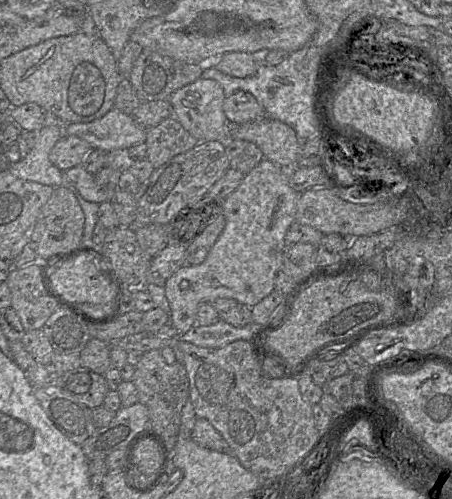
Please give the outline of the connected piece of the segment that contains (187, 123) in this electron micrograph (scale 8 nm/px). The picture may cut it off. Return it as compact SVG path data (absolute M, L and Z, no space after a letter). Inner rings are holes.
M199 78L176 90L168 99L172 116L186 129L198 142L220 141L223 143L231 139L231 123L223 111L225 95L222 87L214 80Z

